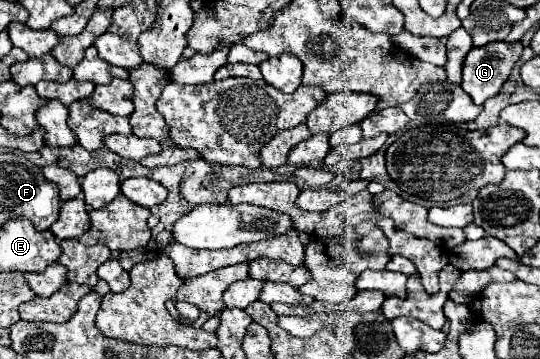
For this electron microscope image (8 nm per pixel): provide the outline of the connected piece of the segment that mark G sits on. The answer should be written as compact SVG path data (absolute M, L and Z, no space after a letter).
M491 42L483 48L473 48L467 54L461 88L477 106L501 90L511 68L519 60L521 50L521 42Z

